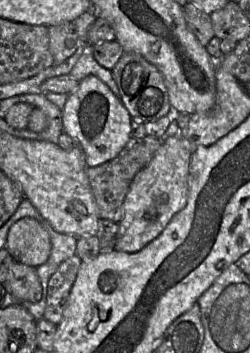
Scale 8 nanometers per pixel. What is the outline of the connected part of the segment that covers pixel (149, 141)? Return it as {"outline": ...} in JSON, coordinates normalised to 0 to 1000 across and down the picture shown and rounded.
{"outline":[[[608,385],[520,391],[492,425],[448,453],[384,473],[344,476],[344,493],[376,552],[400,620],[436,620],[476,632],[492,612],[492,572],[516,541],[520,521],[544,493],[612,448],[648,408],[648,394]]]}

